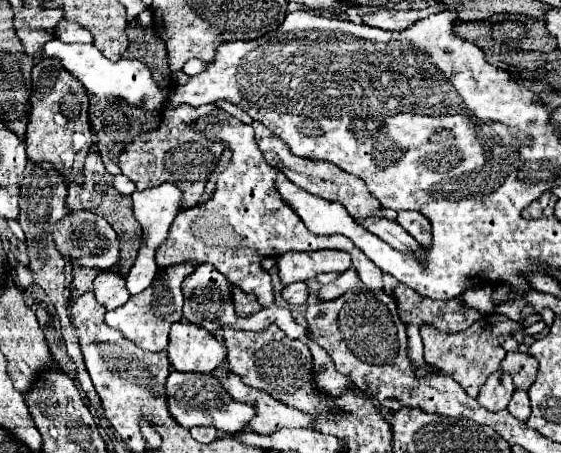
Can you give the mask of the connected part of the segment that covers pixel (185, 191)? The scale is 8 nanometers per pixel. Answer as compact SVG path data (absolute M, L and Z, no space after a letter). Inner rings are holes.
M184 104L174 110L168 110L164 114L160 126L156 130L148 132L144 136L144 140L140 140L140 136L134 136L132 142L128 146L124 146L124 150L118 156L120 172L136 184L138 192L152 188L152 186L160 186L164 182L176 184L182 192L180 210L196 206L204 192L208 176L216 168L216 162L218 162L222 150L226 150L226 144L206 140L202 132L192 128L192 122L198 120L200 116L212 114L214 110L218 110L214 104L206 104L200 108Z

